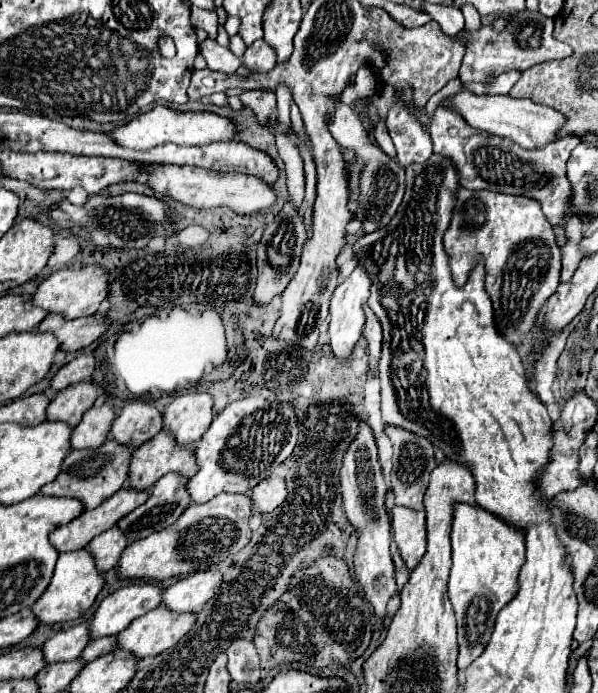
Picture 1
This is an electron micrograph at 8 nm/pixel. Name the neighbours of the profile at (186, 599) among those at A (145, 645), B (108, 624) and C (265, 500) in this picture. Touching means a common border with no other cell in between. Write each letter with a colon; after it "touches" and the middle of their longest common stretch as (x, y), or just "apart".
A: touches (175, 611)
B: touches (160, 597)
C: apart

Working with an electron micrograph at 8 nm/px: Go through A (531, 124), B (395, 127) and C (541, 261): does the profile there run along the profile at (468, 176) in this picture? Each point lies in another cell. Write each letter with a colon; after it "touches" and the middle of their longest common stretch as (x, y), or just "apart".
A: touches (494, 134)
B: touches (430, 139)
C: touches (516, 195)

